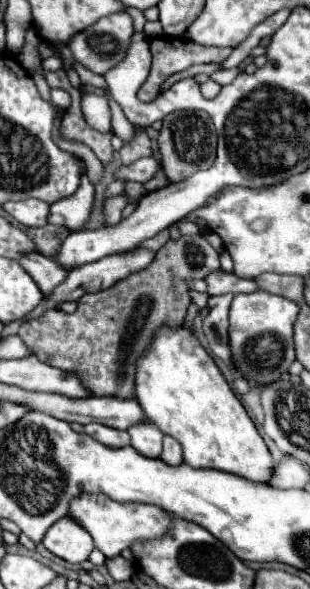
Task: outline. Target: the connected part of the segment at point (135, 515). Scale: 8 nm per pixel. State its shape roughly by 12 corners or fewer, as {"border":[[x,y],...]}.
{"border":[[79,495],[69,515],[113,559],[161,539],[173,517],[155,505]]}

